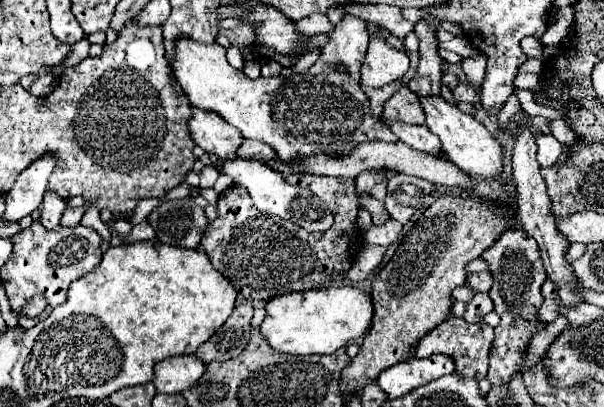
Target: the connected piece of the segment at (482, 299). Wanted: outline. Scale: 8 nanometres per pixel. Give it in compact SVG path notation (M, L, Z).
M479 292L479 294L475 294L475 298L467 304L467 312L465 312L463 320L467 320L467 322L481 322L483 316L485 316L487 312L491 312L491 310L493 310L493 300L489 298L487 292Z

